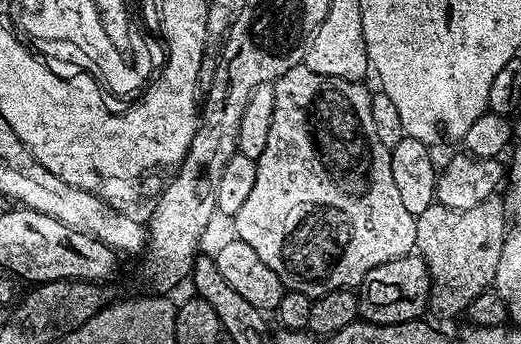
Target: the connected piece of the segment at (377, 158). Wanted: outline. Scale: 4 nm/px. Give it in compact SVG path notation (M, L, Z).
M305 64L286 71L286 75L275 81L272 85L274 119L270 119L270 139L266 139L266 151L262 151L256 166L254 188L250 190L245 205L237 211L234 218L235 236L242 243L254 247L258 259L262 259L262 263L266 263L266 267L270 267L270 271L278 275L285 290L301 292L313 299L339 289L355 290L366 279L366 275L374 271L374 267L382 267L382 263L409 256L416 248L416 217L410 215L410 211L406 211L406 206L398 195L398 186L394 184L394 171L390 171L392 155L389 149L382 147L382 142L378 140L378 134L374 131L374 118L370 116L372 93L364 90L364 87L358 81L318 75L310 71Z

